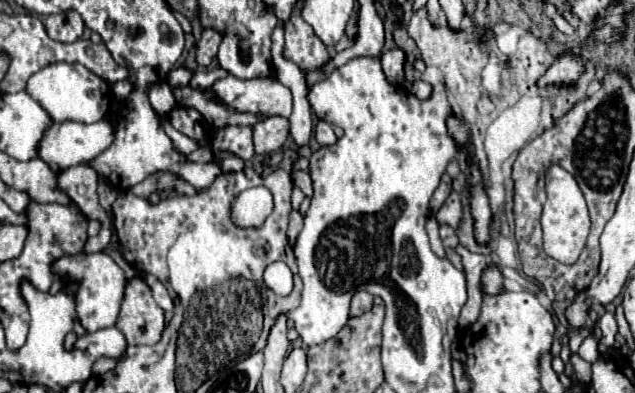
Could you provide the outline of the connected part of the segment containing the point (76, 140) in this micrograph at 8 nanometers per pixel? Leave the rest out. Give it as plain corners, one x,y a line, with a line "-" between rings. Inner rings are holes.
99,120
93,124
81,124
81,122
53,122
47,130
45,136
41,138
37,156
55,172
63,172
65,168
89,162
97,158
109,144
113,142
113,126
109,120

